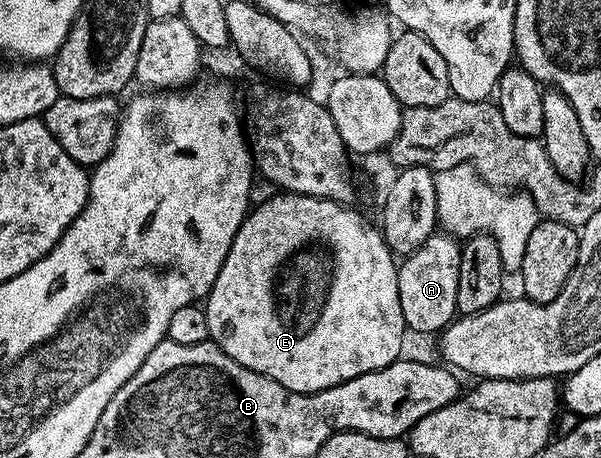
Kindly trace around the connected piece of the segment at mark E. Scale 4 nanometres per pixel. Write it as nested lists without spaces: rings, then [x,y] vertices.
[[[283,192],[248,211],[243,225],[233,238],[233,246],[229,246],[229,254],[205,297],[209,337],[222,352],[241,362],[241,366],[273,378],[290,392],[320,392],[357,378],[361,374],[381,370],[400,359],[402,352],[399,351],[403,348],[403,332],[405,333],[407,323],[401,314],[401,298],[397,294],[397,260],[387,249],[382,231],[376,225],[374,228],[361,213],[354,212],[353,209],[354,207],[346,204],[338,204],[336,200],[322,200],[316,196],[298,196],[296,192]]]

